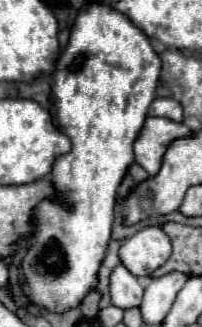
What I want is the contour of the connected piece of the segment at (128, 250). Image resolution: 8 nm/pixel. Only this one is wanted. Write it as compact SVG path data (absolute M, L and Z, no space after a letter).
M145 226L127 238L119 250L123 266L137 278L149 278L171 254L169 236L161 226Z

